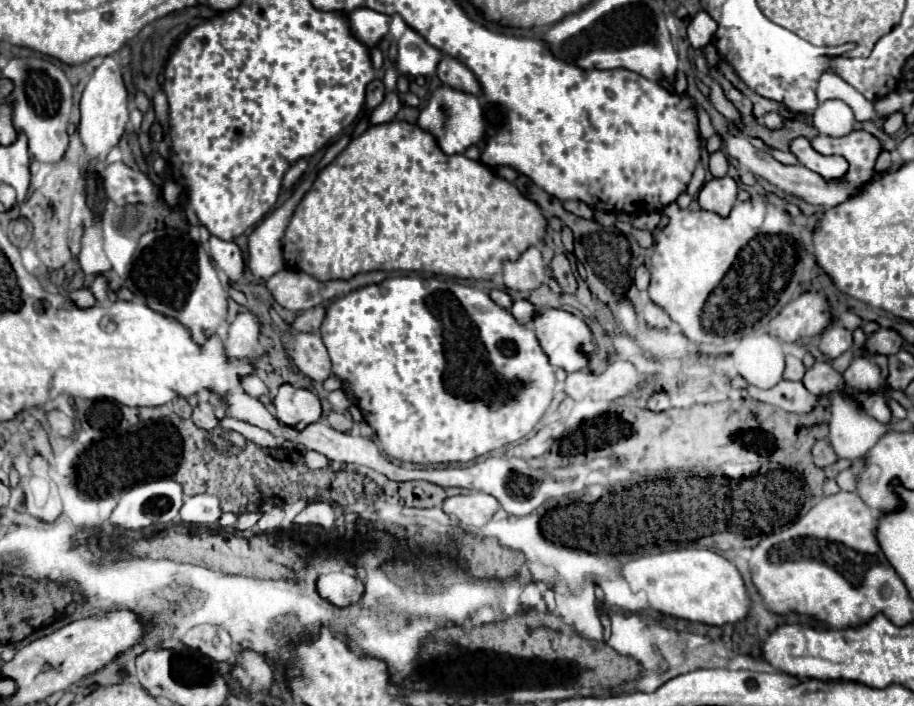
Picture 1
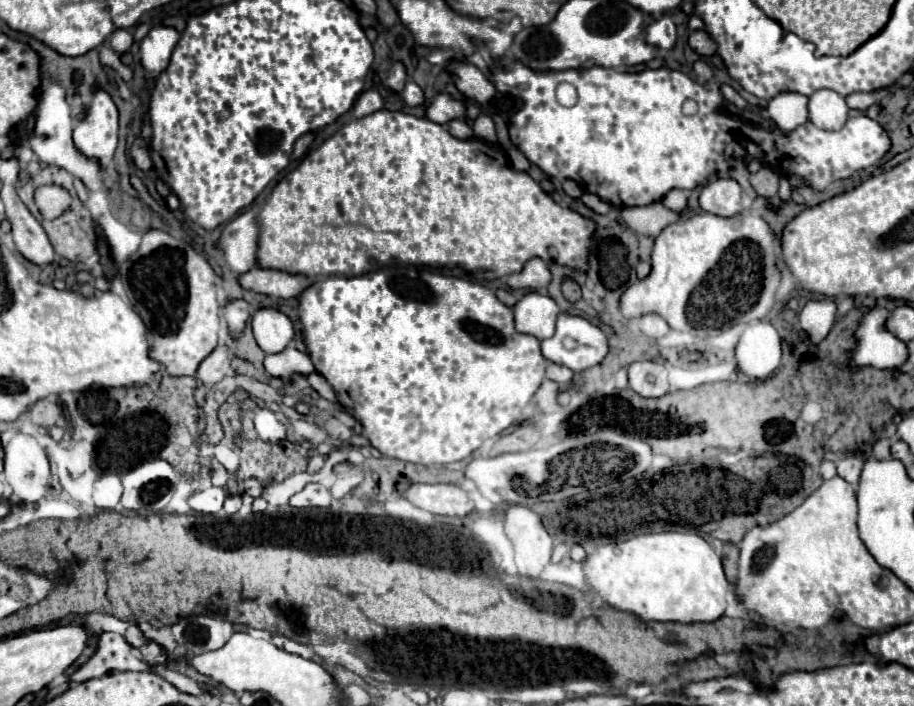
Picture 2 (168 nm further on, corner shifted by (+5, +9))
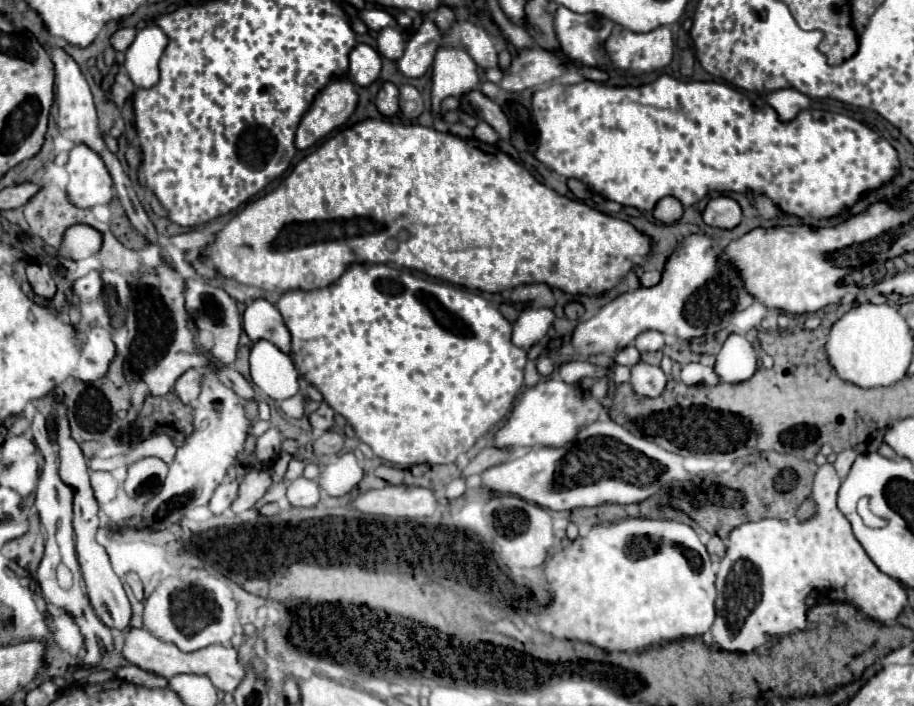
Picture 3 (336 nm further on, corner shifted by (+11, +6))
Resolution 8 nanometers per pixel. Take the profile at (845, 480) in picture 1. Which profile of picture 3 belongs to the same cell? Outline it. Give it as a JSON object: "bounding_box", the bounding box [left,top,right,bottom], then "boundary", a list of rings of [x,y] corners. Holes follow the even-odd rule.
{"bounding_box":[833,450,857,480],"boundary":[[[841,450],[839,454],[837,454],[837,458],[835,458],[835,462],[833,462],[833,466],[835,466],[835,470],[837,470],[837,474],[839,474],[839,478],[843,480],[847,474],[849,474],[849,470],[851,470],[851,464],[855,462],[855,458],[857,458],[857,452],[855,450]]]}

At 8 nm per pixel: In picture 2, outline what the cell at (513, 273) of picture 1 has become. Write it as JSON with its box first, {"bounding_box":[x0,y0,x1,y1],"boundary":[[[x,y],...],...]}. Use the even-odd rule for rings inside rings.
{"bounding_box":[507,257,551,289],"boundary":[[[531,257],[519,273],[511,273],[507,277],[507,285],[511,289],[539,289],[547,287],[549,281],[551,281],[549,267],[539,257]]]}

